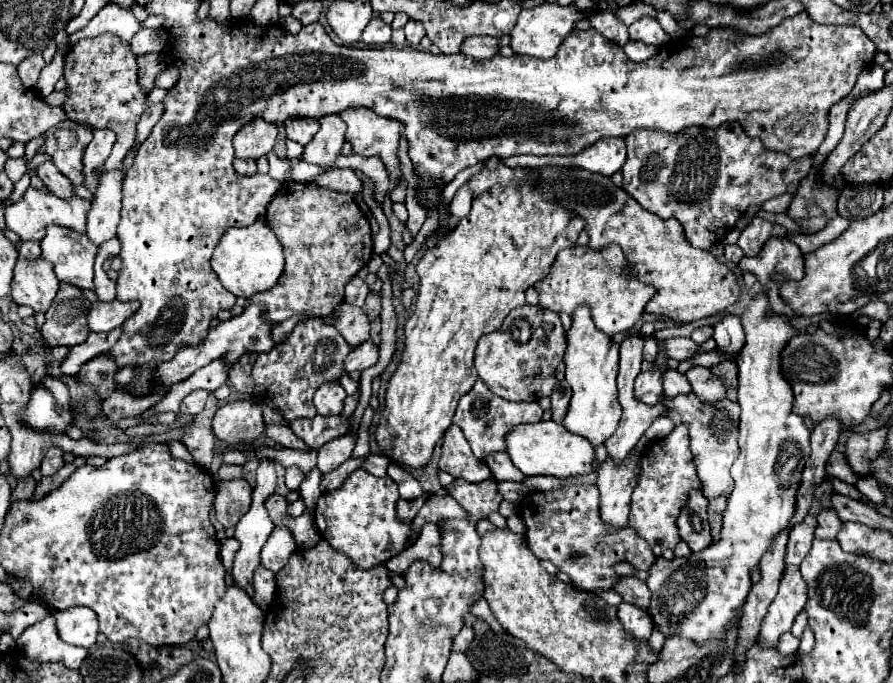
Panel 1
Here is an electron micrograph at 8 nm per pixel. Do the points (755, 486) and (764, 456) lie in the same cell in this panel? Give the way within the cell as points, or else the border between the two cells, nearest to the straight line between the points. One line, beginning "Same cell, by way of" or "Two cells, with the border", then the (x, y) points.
Same cell, by way of (754, 471)

